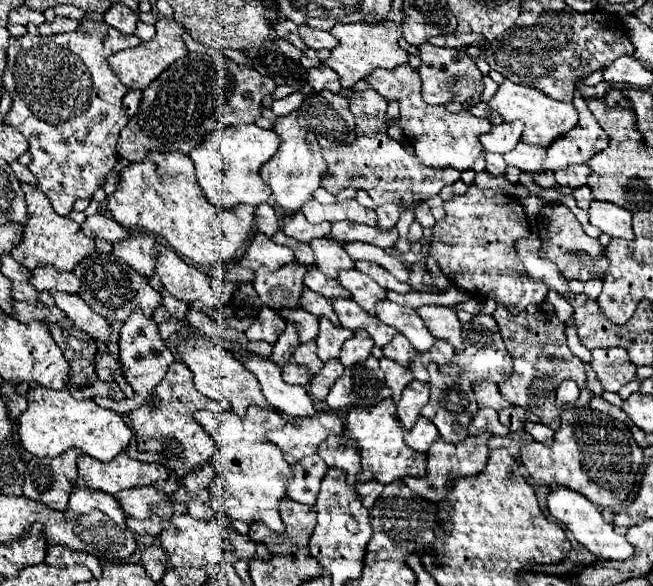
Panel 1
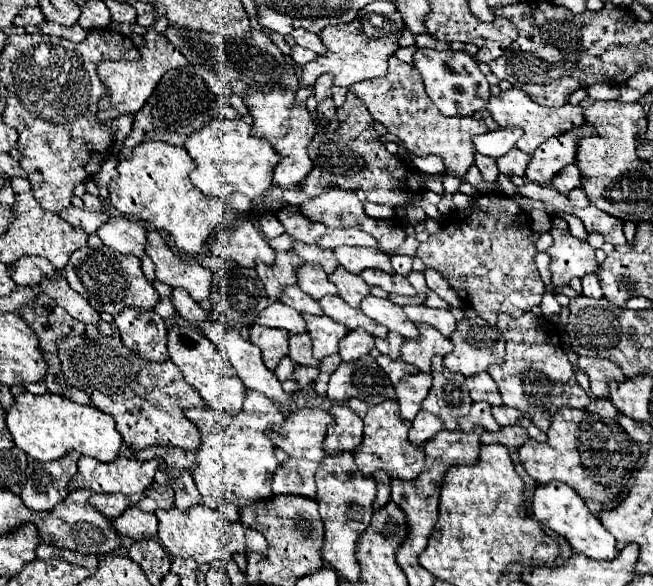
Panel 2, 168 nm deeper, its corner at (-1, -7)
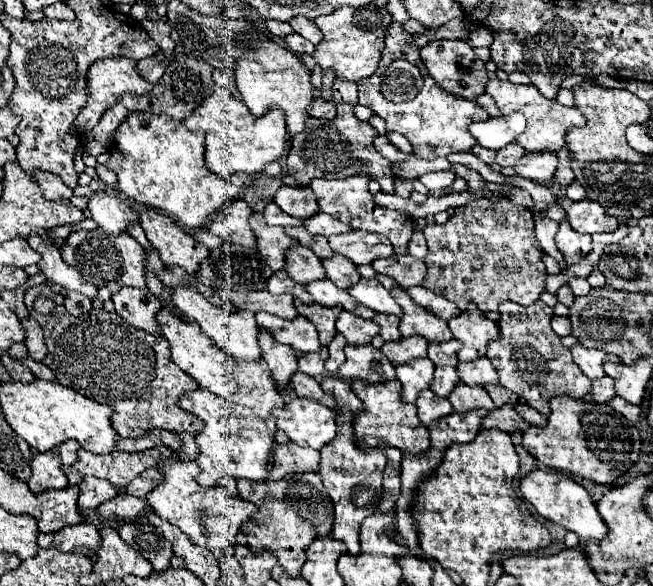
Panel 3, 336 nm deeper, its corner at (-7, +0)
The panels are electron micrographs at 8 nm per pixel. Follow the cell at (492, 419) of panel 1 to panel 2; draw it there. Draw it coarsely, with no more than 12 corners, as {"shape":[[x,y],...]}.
{"shape":[[475,402],[463,416],[461,430],[501,430],[491,416],[491,406]]}

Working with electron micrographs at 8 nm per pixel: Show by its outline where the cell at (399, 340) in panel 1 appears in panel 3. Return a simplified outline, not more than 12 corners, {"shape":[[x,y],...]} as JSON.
{"shape":[[377,315],[385,341],[399,341],[399,319],[391,315]]}

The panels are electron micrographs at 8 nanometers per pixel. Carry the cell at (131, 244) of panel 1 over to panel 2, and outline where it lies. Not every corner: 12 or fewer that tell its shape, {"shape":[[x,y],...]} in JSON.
{"shape":[[109,218],[97,230],[119,254],[145,256],[147,230],[137,220]]}

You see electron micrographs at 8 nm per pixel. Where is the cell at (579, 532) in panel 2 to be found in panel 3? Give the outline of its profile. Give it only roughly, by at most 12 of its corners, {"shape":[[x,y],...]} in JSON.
{"shape":[[535,469],[519,491],[541,517],[579,537],[607,535],[573,477]]}

